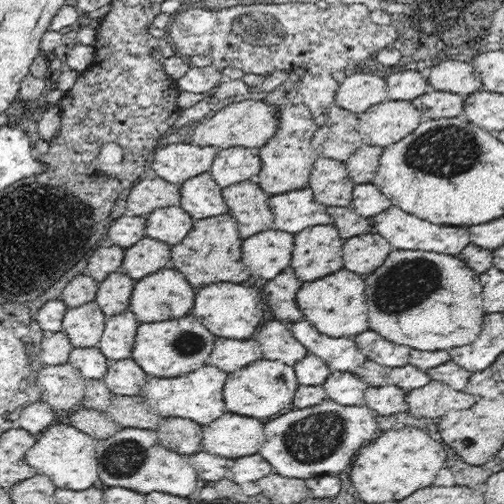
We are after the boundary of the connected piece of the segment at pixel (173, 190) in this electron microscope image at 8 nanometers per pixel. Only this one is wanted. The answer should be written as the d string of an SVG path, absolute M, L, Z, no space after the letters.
M160 177L144 179L134 185L127 200L127 213L131 216L145 217L162 207L179 206L181 185Z

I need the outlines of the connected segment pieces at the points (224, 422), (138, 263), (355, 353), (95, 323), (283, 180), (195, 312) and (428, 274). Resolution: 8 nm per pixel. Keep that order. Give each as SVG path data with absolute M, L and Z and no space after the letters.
M226 412L203 427L203 451L231 460L257 454L265 442L263 425L257 418Z
M148 236L125 249L119 272L140 280L150 274L171 266L171 245Z
M306 319L290 323L291 333L304 345L310 355L322 359L332 371L356 372L366 362L365 354L353 337L332 338L318 332Z
M94 300L76 308L68 308L62 321L62 331L76 348L98 347L107 318Z
M302 103L289 107L280 106L279 120L280 128L276 135L270 137L269 141L256 151L262 161L262 168L253 179L270 195L284 194L308 187L310 173L316 159L320 156L312 144L313 136L320 127L308 107Z
M232 282L210 284L196 294L196 304L192 308L192 316L200 318L212 334L216 334L218 338L234 340L250 339L250 336L256 332L258 324L262 322L264 315L267 315L267 312L264 312L264 302L260 298L260 292L256 288L252 288L250 282L246 282L246 286L232 284Z
M398 250L366 278L369 328L396 344L421 351L451 350L476 340L484 324L479 274L458 256Z

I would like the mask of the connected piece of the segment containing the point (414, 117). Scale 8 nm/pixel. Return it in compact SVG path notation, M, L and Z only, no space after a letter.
M387 100L358 114L364 144L383 149L409 135L422 122L421 112L407 100Z

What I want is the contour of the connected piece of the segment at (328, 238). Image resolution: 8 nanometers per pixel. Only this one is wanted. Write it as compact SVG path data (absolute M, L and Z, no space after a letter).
M312 226L296 234L294 243L294 256L292 256L292 268L294 268L296 277L301 282L310 282L328 276L328 274L338 273L344 269L342 262L342 250L345 239L340 238L339 230L334 226Z

